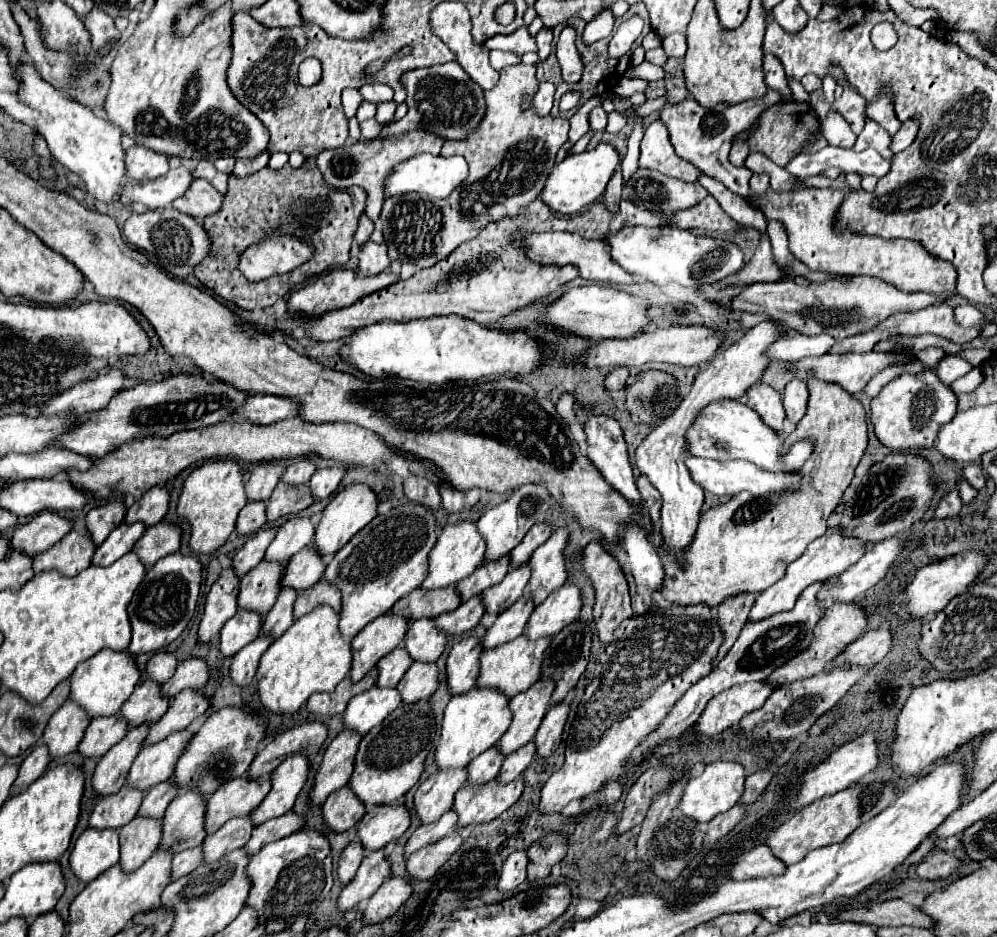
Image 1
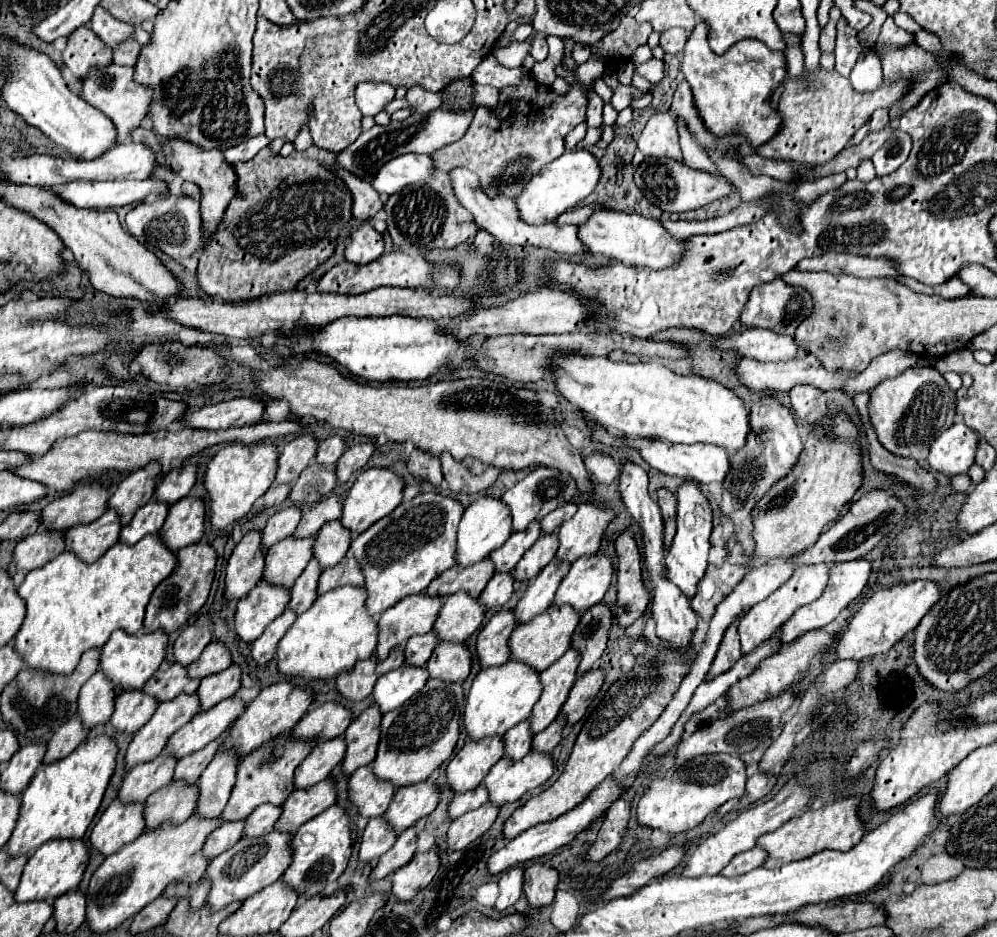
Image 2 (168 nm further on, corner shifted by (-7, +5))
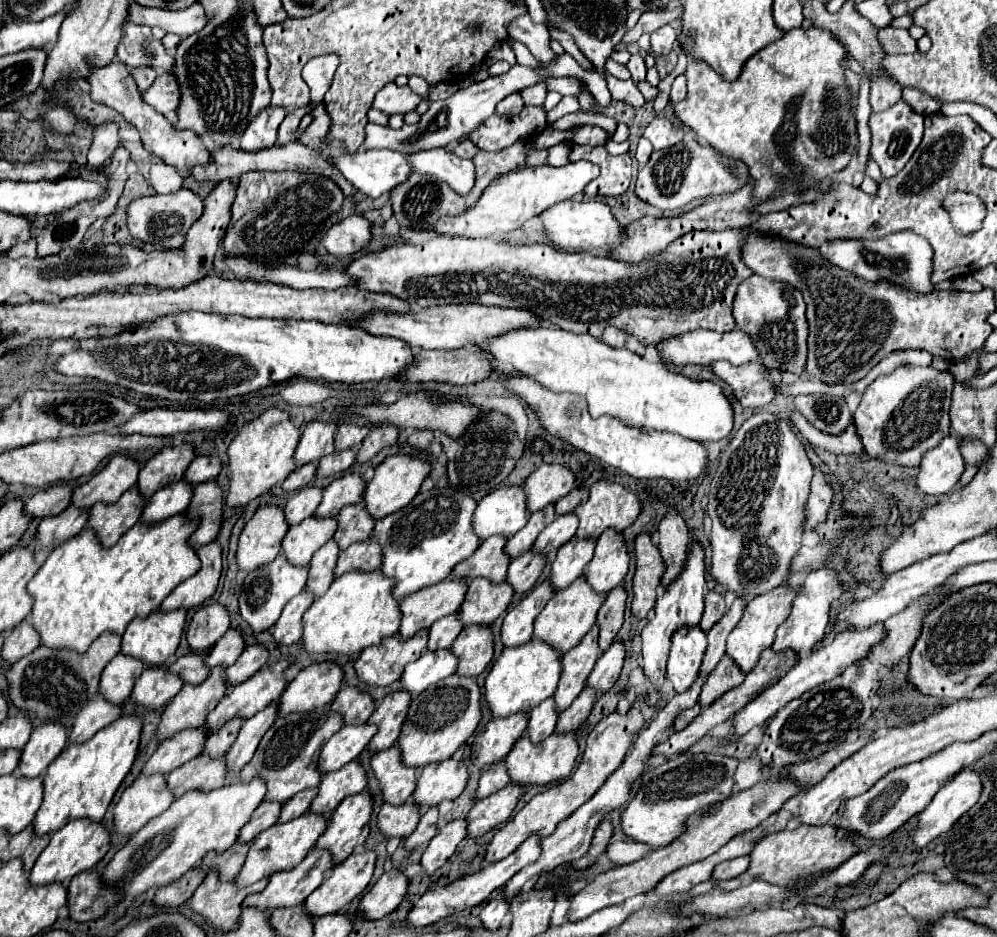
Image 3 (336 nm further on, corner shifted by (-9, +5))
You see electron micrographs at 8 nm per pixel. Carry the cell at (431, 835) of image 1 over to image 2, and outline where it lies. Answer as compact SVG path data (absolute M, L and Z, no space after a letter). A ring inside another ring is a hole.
M481 785L467 791L467 793L459 793L459 795L455 795L453 803L449 805L449 815L451 815L451 819L455 819L455 817L459 817L459 815L463 815L467 811L473 811L473 809L481 807L487 799L489 797L487 797L485 789L481 789Z

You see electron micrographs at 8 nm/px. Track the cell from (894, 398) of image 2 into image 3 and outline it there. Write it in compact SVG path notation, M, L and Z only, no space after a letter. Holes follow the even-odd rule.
M903 365L889 375L877 377L865 389L853 415L869 457L887 461L889 465L917 467L923 455L937 447L951 431L949 407L953 385L955 379L949 371L937 371L933 367Z

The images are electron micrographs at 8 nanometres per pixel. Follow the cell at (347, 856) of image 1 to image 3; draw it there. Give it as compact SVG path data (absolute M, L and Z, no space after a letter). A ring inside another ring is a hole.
M411 801L403 805L383 805L377 815L377 827L379 833L385 839L405 839L415 831L415 825L419 821L419 809L411 805Z

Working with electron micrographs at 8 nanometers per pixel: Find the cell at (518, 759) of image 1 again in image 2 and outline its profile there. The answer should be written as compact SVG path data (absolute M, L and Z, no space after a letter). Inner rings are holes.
M559 713L559 717L547 729L543 729L541 733L535 735L533 749L539 753L551 753L559 745L559 741L563 739L565 727L567 727L567 717L563 713Z

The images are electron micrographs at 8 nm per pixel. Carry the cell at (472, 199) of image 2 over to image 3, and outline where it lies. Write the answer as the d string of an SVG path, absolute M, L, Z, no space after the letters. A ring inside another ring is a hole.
M453 147L447 149L429 149L409 155L411 165L415 165L417 173L429 173L441 181L445 181L455 193L467 195L475 185L475 165L469 159L459 159L453 155Z

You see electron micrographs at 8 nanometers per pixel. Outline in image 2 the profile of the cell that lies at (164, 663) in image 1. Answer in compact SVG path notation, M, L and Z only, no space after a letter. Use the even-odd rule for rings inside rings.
M199 615L197 621L193 621L187 629L181 631L181 635L175 639L173 653L177 663L189 665L199 659L203 649L213 639L213 621L209 615Z

